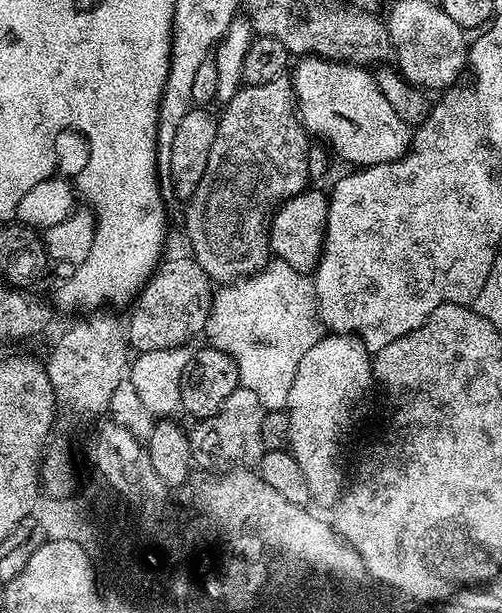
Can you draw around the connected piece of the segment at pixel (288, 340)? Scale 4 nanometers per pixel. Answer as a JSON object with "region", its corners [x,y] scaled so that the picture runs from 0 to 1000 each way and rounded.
{"region":[[[556,421],[532,426],[520,440],[492,454],[444,465],[418,498],[406,540],[416,563],[462,581],[480,635],[510,639],[530,669],[568,664],[594,589],[635,550],[624,458]]]}

